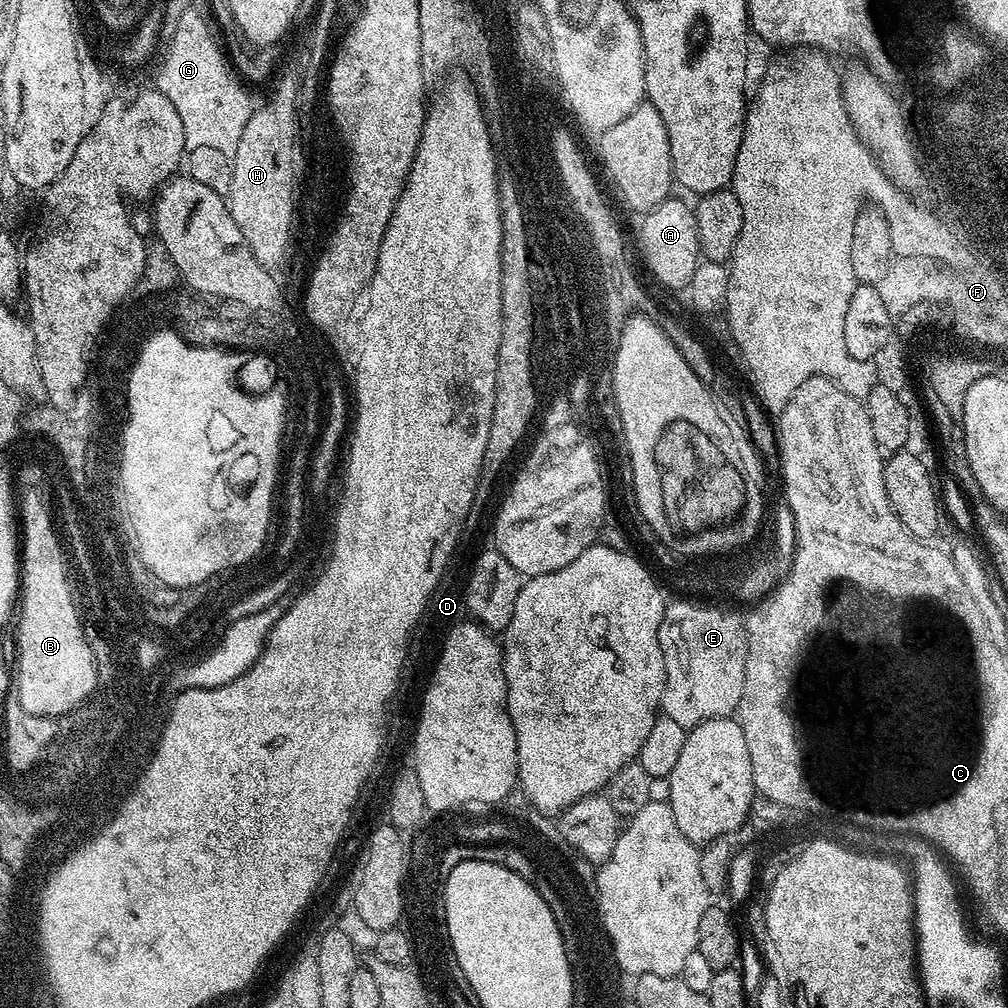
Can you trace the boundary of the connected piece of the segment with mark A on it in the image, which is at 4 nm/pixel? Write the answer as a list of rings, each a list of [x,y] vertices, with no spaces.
[[[669,198],[647,213],[643,220],[640,248],[644,251],[644,260],[648,263],[653,278],[668,288],[687,289],[694,278],[694,270],[702,259],[695,211],[689,205],[687,208],[682,201]]]

